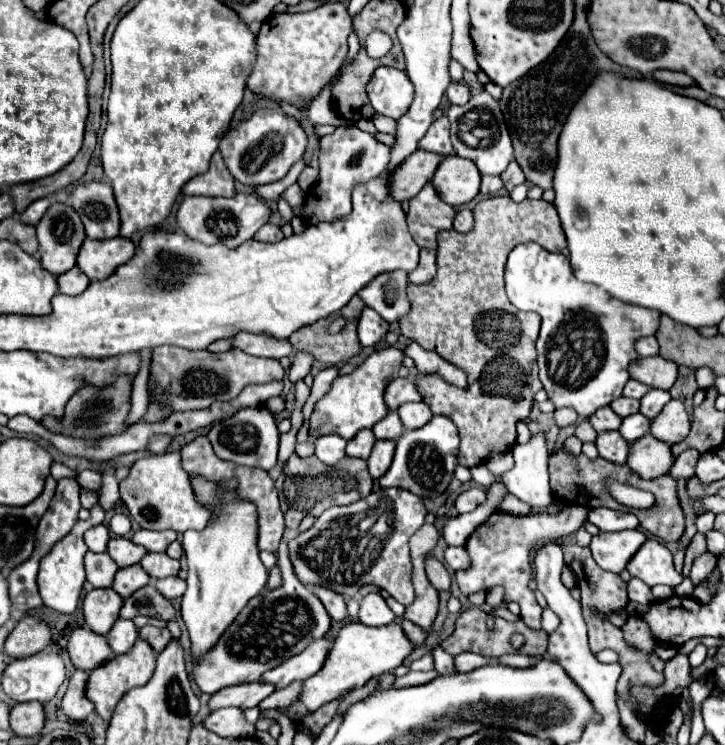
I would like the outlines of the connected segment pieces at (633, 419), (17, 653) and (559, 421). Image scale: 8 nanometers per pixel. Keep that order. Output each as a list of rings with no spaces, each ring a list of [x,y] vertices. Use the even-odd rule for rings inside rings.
[[[637,412],[637,414],[633,414],[633,416],[623,418],[623,422],[621,422],[621,426],[619,426],[619,434],[621,434],[627,442],[635,442],[635,440],[639,440],[641,436],[645,436],[645,434],[649,432],[649,428],[651,428],[649,418],[645,418],[645,416],[641,416],[641,414]]]
[[[23,616],[15,630],[5,640],[5,654],[11,658],[25,658],[41,652],[51,642],[51,630],[49,626],[35,618],[35,616]]]
[[[561,408],[561,410],[555,410],[555,424],[559,428],[565,428],[565,426],[571,426],[577,422],[577,412],[573,412],[573,408]]]

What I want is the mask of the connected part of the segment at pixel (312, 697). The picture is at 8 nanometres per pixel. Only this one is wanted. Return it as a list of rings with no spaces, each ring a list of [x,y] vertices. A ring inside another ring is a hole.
[[[349,622],[333,640],[333,648],[329,650],[323,668],[303,682],[299,702],[303,702],[309,712],[315,712],[317,708],[321,708],[321,704],[335,700],[353,688],[361,688],[367,680],[401,666],[411,650],[413,644],[409,644],[407,636],[401,632],[401,626],[395,622],[379,628],[365,626],[361,622]]]

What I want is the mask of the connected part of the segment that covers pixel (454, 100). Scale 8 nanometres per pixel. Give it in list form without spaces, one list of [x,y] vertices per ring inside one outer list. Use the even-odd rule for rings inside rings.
[[[451,82],[445,94],[449,104],[467,104],[467,100],[471,98],[471,90],[463,82]]]

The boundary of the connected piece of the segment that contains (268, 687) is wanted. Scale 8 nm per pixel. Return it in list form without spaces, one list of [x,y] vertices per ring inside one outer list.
[[[249,682],[249,684],[241,684],[241,686],[229,686],[211,696],[209,710],[229,708],[229,706],[241,708],[241,710],[253,708],[263,698],[267,698],[273,690],[275,690],[273,684],[265,684],[265,682]]]

